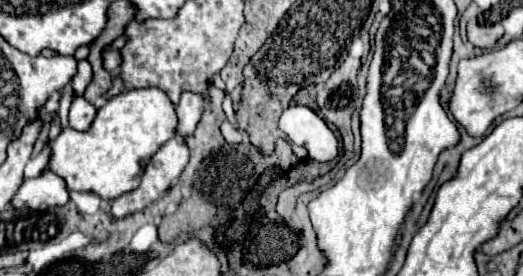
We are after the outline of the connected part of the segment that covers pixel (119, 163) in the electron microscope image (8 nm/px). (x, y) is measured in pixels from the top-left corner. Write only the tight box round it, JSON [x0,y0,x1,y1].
[49,88,177,200]

